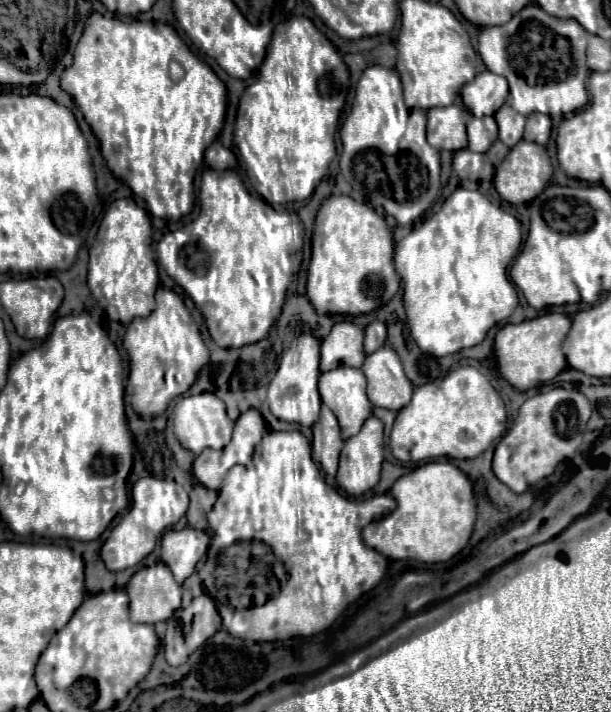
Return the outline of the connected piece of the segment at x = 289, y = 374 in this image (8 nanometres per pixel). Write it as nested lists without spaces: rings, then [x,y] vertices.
[[[301,335],[295,339],[295,343],[285,351],[279,362],[279,369],[269,383],[267,403],[271,413],[287,423],[299,423],[303,427],[311,427],[319,417],[321,397],[317,391],[319,381],[319,339],[313,335]]]

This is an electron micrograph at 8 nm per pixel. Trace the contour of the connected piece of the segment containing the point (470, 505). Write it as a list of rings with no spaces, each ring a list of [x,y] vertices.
[[[431,461],[425,463],[421,467],[417,467],[415,471],[399,477],[395,481],[395,485],[391,487],[391,495],[397,501],[397,509],[393,513],[389,513],[387,517],[369,523],[363,529],[363,541],[379,551],[381,555],[389,557],[389,559],[415,559],[415,561],[423,561],[423,563],[437,563],[437,561],[449,561],[453,555],[457,555],[469,541],[471,533],[473,533],[473,525],[477,519],[477,503],[473,497],[473,485],[469,481],[469,477],[455,467],[449,461]]]

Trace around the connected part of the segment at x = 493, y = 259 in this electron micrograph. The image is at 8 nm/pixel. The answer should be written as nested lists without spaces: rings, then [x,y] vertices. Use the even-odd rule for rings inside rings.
[[[455,189],[443,207],[421,225],[417,225],[405,239],[395,244],[395,269],[403,281],[403,303],[411,337],[423,353],[445,357],[465,347],[479,345],[487,331],[499,321],[507,319],[519,305],[517,291],[507,277],[507,269],[519,253],[523,237],[521,225],[513,215],[495,207],[485,195],[469,189]]]

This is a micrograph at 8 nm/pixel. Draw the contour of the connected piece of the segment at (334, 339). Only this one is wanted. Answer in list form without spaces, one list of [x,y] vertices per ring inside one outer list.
[[[337,323],[321,343],[321,371],[331,371],[341,365],[361,367],[363,353],[363,329],[353,323]]]

